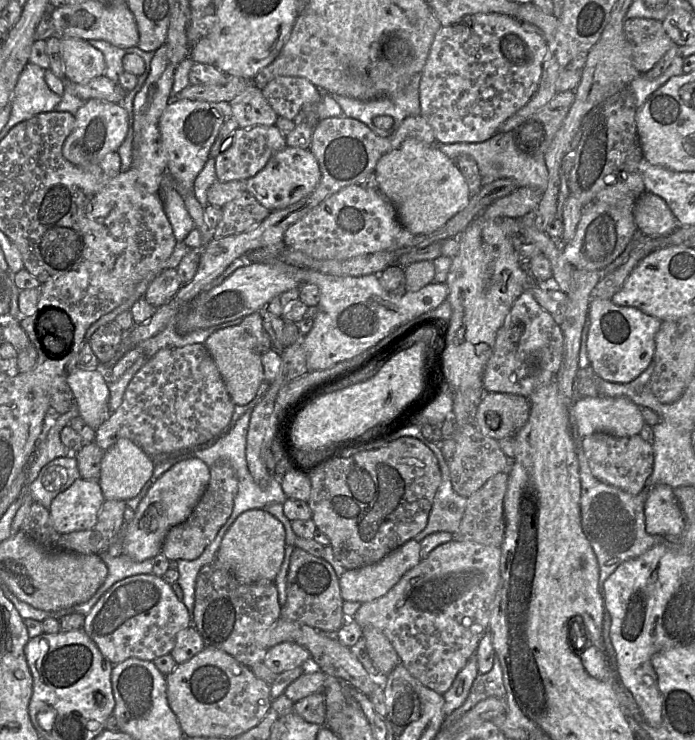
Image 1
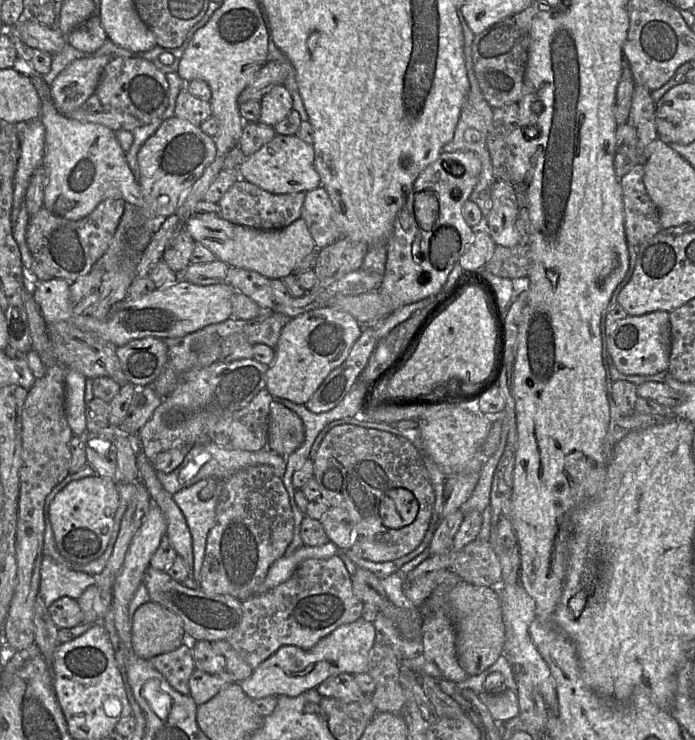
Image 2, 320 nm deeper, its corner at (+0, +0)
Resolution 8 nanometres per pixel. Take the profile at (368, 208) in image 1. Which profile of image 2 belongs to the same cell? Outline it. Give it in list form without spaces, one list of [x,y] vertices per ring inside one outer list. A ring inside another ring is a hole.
[[[320,186],[305,194],[301,217],[307,224],[317,250],[341,239],[334,222],[334,207],[327,191]]]

